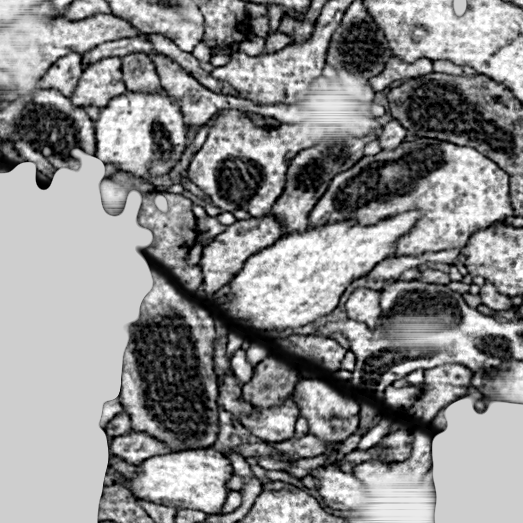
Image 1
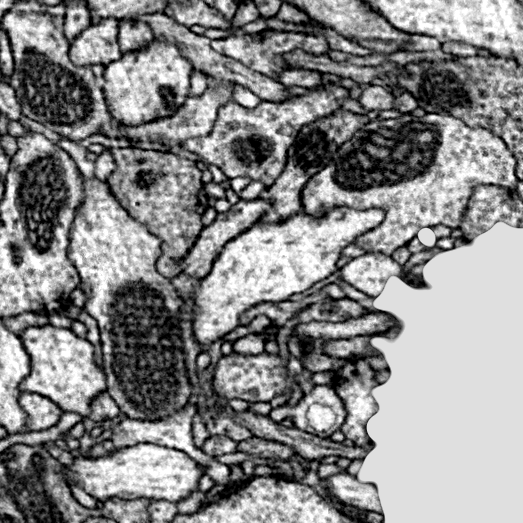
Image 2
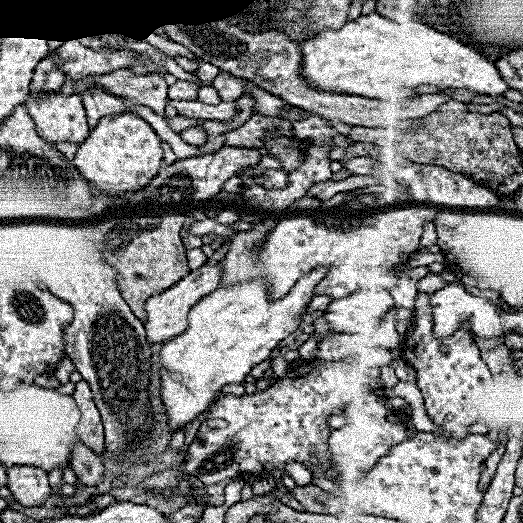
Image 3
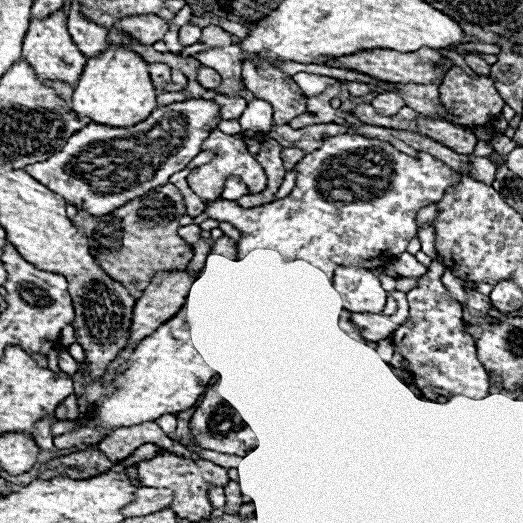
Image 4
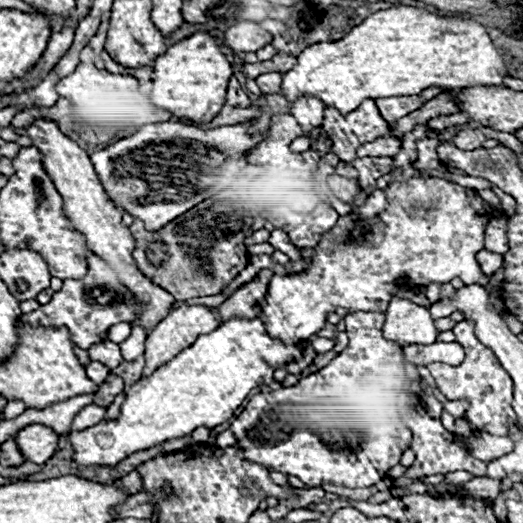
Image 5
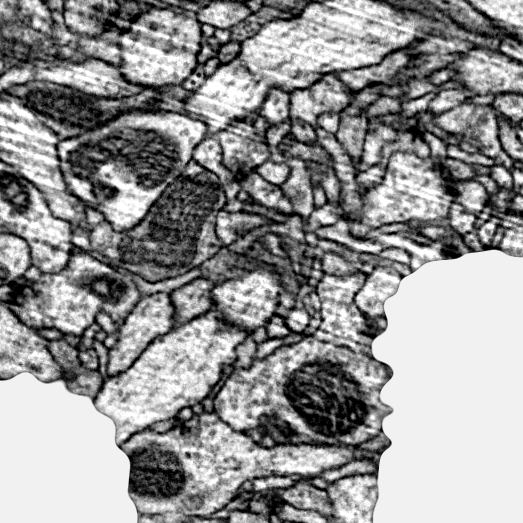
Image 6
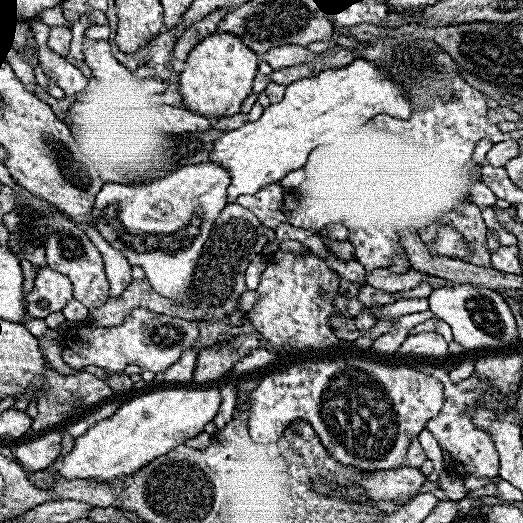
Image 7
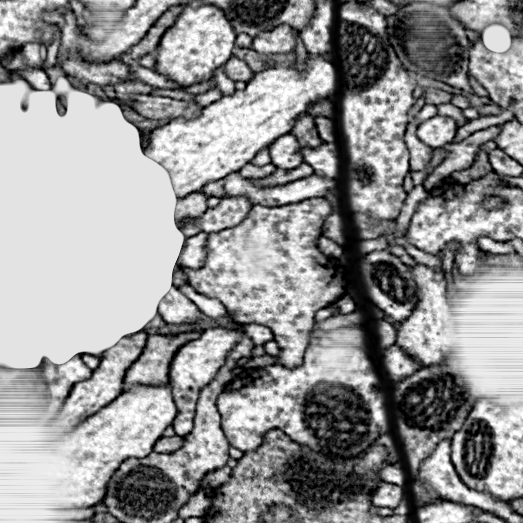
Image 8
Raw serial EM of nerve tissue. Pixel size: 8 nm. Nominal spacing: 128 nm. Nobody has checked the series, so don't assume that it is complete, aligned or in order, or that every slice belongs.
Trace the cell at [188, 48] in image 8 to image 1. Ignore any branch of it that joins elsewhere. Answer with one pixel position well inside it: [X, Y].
[146, 133]

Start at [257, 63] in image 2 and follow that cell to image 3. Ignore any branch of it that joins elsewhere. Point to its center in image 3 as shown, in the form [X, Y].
[196, 136]

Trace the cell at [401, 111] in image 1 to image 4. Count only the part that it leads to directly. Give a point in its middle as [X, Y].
[474, 101]

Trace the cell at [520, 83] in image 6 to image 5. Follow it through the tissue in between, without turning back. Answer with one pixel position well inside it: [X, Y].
[500, 109]

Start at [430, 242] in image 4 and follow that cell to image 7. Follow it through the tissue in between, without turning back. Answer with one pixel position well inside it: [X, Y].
[505, 260]

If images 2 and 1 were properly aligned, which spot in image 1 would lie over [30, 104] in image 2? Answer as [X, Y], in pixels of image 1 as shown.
[24, 138]

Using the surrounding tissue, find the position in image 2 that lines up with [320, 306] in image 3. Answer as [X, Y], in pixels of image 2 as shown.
[336, 262]

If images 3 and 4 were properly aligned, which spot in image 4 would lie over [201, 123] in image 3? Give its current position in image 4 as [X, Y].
[195, 65]

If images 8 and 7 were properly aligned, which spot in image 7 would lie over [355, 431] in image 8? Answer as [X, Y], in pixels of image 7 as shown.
[384, 423]

